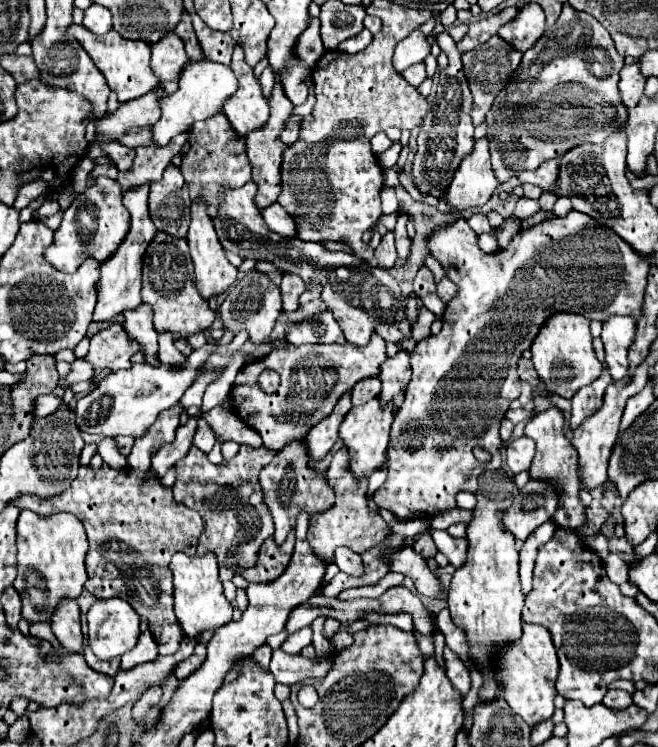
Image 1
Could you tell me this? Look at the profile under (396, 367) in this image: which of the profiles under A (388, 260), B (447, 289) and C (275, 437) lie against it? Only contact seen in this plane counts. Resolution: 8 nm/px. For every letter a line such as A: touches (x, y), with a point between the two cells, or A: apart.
A: apart
B: apart
C: touches (380, 366)

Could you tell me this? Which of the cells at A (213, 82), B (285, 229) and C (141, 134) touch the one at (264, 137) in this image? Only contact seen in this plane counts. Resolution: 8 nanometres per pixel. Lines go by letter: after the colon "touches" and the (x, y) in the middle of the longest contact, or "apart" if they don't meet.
A: apart
B: touches (268, 204)
C: apart

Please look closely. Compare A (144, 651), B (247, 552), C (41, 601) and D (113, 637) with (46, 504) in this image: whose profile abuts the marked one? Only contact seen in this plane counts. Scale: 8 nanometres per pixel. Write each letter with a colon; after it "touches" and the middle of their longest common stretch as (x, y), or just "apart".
A: touches (155, 640)
B: touches (192, 509)
C: touches (82, 525)
D: touches (122, 599)

